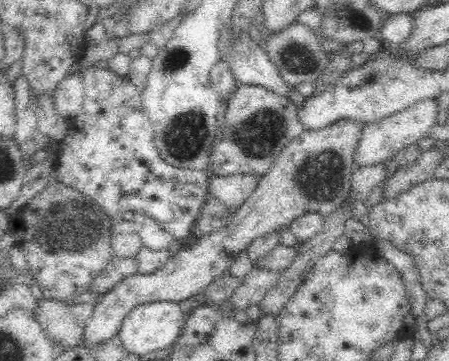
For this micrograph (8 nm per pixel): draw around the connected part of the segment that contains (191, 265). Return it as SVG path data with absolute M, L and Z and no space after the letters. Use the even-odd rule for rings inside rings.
M341 121L321 130L307 130L291 141L272 167L259 178L253 194L231 213L219 229L202 235L188 249L172 254L161 268L151 274L135 274L118 281L95 303L87 320L83 340L98 344L117 335L124 317L141 304L154 301L179 303L201 293L217 276L225 273L235 257L253 240L279 231L304 213L327 216L348 198L354 170L354 153L365 125Z

